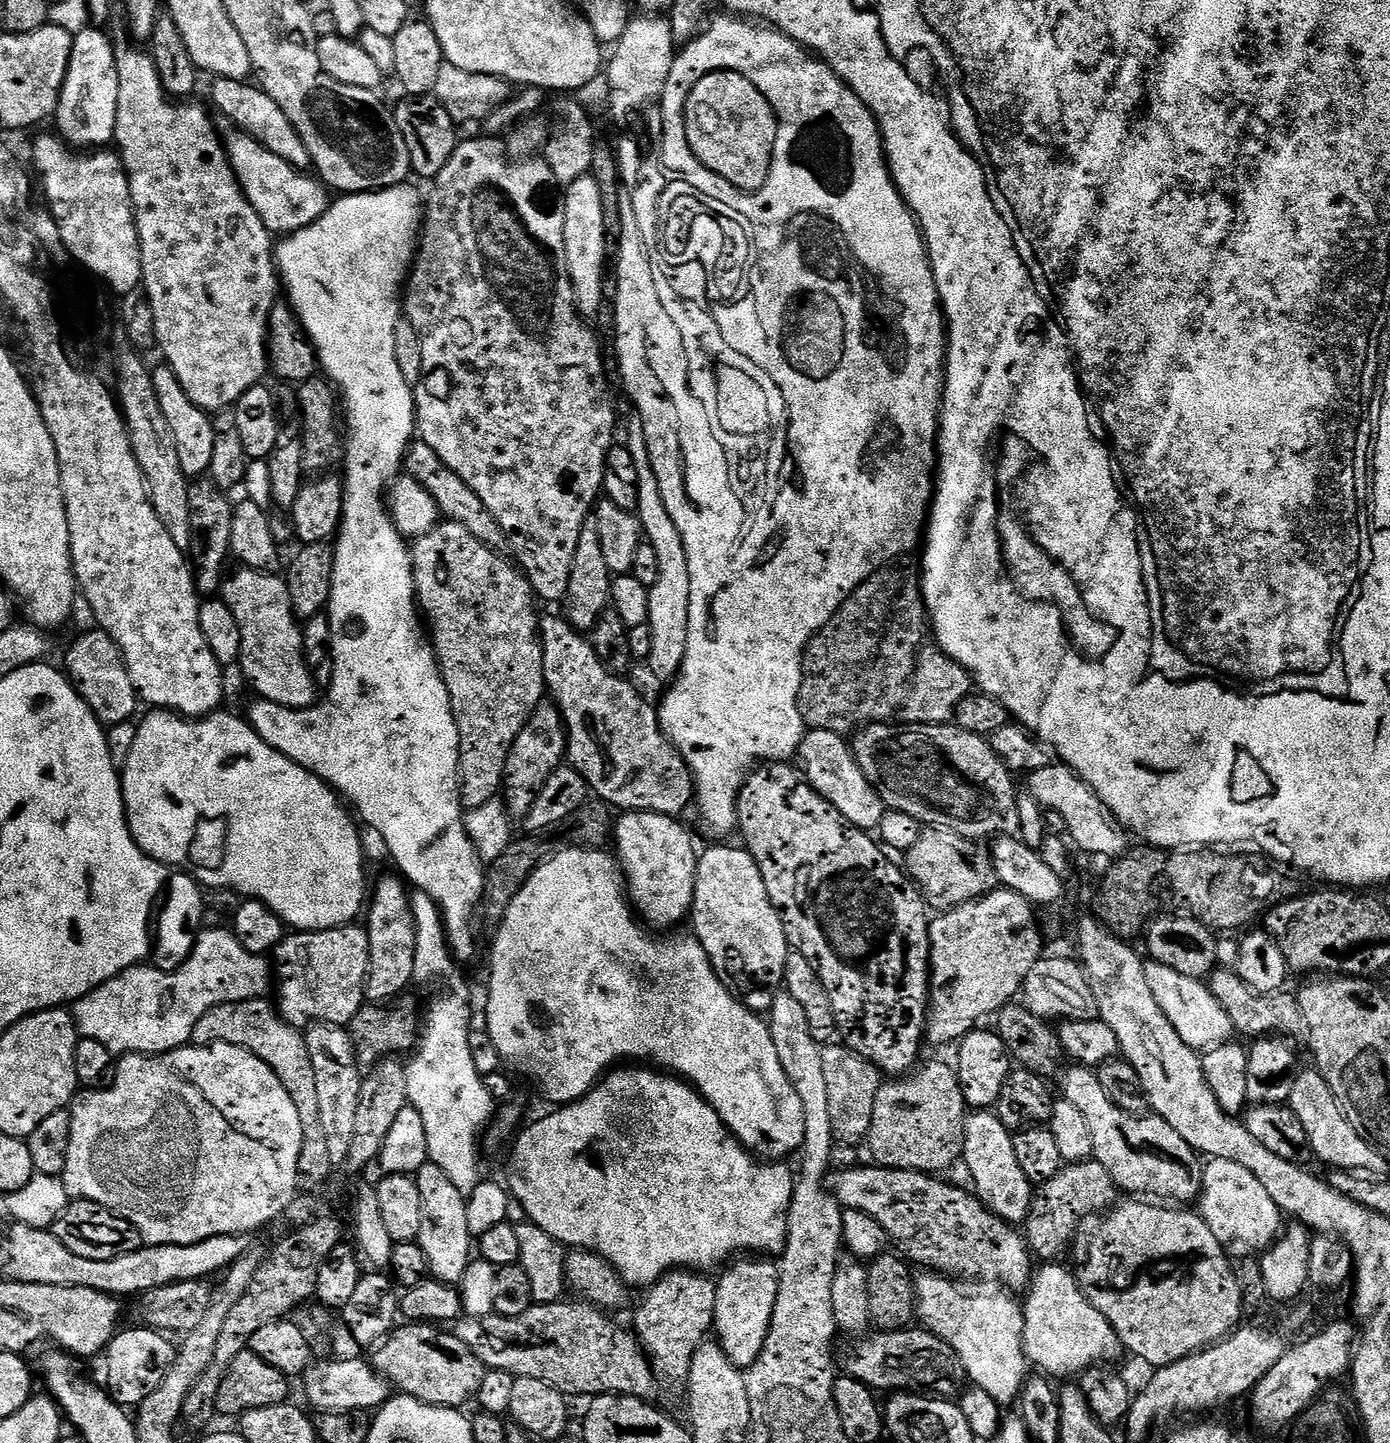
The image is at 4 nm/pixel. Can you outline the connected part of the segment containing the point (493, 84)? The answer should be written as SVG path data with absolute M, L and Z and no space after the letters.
M445 62L441 73L438 74L433 95L442 102L452 120L460 126L484 120L497 108L487 118L483 131L487 135L498 136L509 125L512 128L523 120L533 117L530 115L540 111L546 104L546 98L548 98L547 93L542 90L522 90L519 91L522 93L518 96L506 101L510 96L510 90L512 90L511 83L498 76L474 74L459 70L453 64Z

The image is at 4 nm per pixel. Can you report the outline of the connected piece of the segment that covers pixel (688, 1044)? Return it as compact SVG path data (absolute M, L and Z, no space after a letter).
M577 846L564 848L549 856L540 867L533 870L531 878L524 883L522 890L518 890L515 898L503 909L502 916L504 921L501 922L500 929L496 932L496 941L492 944L492 977L488 980L486 1008L487 1031L501 1061L505 1065L509 1064L514 1071L529 1076L552 1106L563 1106L580 1100L609 1069L621 1062L648 1062L648 1059L652 1059L653 1065L671 1070L675 1075L687 1080L714 1106L729 1133L757 1157L788 1156L799 1149L804 1127L802 1102L798 1094L794 1094L794 1086L790 1086L786 1070L782 1070L782 1062L778 1062L778 1049L774 1047L774 1038L767 1023L757 1013L749 1010L741 1000L728 993L726 986L710 966L706 950L702 950L695 935L676 936L673 940L655 940L652 937L655 935L646 930L645 925L634 915L617 861L607 851Z

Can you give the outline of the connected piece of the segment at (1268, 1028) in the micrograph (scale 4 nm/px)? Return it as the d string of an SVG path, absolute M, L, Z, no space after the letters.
M1217 967L1206 983L1210 994L1218 1000L1218 1006L1226 1010L1233 1029L1251 1038L1292 1038L1304 1026L1304 1015L1300 1009L1300 1001L1295 991L1281 990L1279 992L1255 992L1235 970Z

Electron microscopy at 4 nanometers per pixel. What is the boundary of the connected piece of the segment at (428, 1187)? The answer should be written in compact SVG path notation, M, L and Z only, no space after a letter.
M431 1162L422 1165L414 1179L418 1195L422 1197L422 1223L415 1244L426 1254L428 1275L443 1284L459 1285L474 1259L474 1235L466 1218L466 1197L450 1183L445 1172Z

